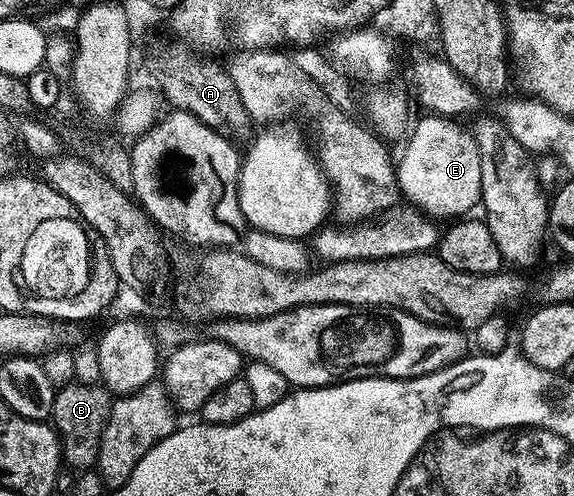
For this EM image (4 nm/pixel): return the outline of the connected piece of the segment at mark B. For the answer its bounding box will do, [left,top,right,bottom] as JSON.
[51,381,113,469]

